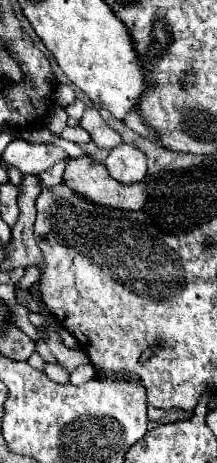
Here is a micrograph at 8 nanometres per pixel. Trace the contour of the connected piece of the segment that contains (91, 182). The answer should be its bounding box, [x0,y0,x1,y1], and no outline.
[64,156,148,210]

